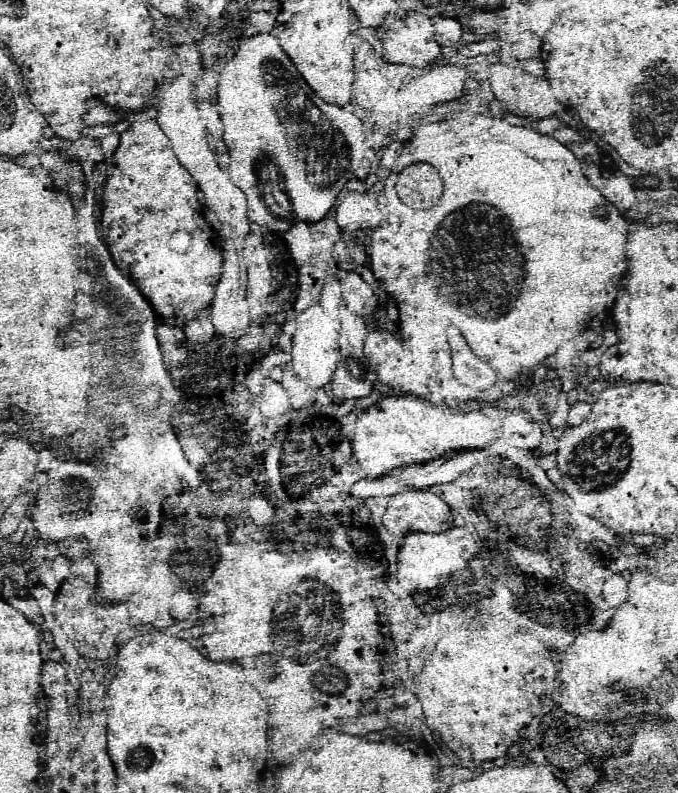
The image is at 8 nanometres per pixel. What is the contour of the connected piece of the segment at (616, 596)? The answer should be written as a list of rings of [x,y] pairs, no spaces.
[[[616,576],[604,586],[604,600],[608,602],[608,606],[618,606],[620,602],[626,600],[626,596],[628,596],[628,582],[624,576]]]

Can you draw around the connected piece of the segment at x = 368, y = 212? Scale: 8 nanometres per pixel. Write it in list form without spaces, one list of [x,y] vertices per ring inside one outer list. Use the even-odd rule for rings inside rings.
[[[346,192],[340,198],[340,204],[336,206],[334,218],[342,230],[376,228],[380,222],[384,222],[376,206],[376,198],[372,194],[360,192]]]

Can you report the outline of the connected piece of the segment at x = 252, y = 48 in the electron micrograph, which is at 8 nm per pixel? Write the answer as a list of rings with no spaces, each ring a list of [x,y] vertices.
[[[260,32],[246,38],[240,48],[235,50],[224,64],[216,88],[216,102],[220,110],[220,118],[224,122],[222,140],[228,150],[228,176],[232,182],[246,194],[248,198],[248,218],[262,226],[260,212],[260,168],[268,166],[268,158],[280,168],[286,190],[290,194],[294,212],[302,220],[320,220],[334,204],[340,190],[354,178],[360,160],[366,156],[366,144],[362,134],[362,120],[348,108],[326,104],[318,98],[302,74],[292,64],[292,90],[290,90],[290,58],[280,48],[276,36],[272,32]]]

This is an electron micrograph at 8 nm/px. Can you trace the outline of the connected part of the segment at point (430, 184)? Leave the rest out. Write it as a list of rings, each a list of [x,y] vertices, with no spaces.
[[[416,162],[402,170],[396,178],[398,198],[404,204],[414,204],[416,208],[434,206],[442,194],[442,178],[434,166],[426,162]]]

